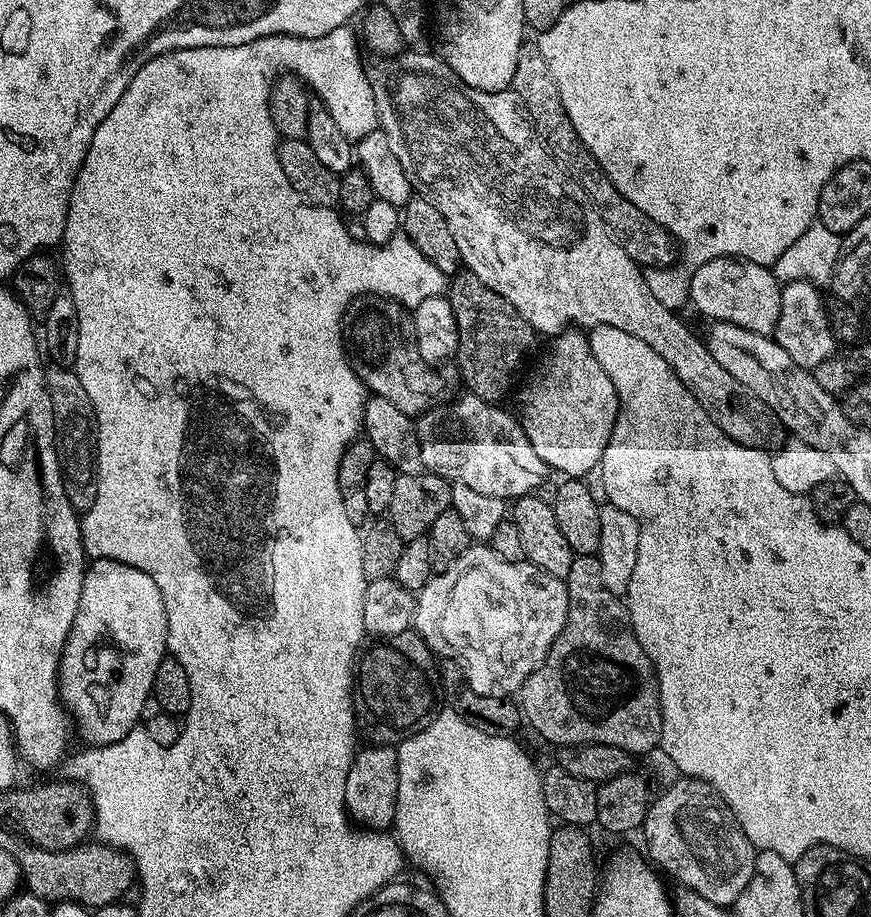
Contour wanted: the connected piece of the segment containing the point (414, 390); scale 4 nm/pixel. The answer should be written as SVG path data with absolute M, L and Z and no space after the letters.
M362 296L352 301L351 304L348 305L347 310L344 312L344 318L342 321L342 339L344 341L344 350L348 357L348 362L351 364L352 369L356 372L356 377L360 379L364 383L365 389L372 396L381 396L382 398L386 398L386 402L394 402L394 406L398 410L402 410L406 413L410 418L415 417L417 414L433 407L437 403L438 397L436 395L439 394L440 391L443 390L444 384L440 381L439 371L433 370L429 364L422 358L422 354L418 350L418 342L416 341L416 327L412 324L412 316L409 315L401 305L397 304L394 300L385 300L383 296Z

